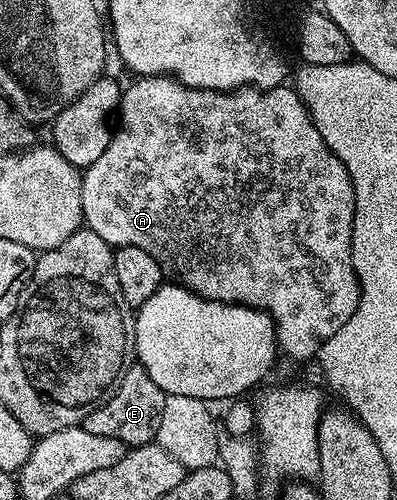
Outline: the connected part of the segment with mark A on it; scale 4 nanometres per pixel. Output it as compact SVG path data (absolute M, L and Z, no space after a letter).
M162 74L139 76L131 87L124 89L117 111L117 125L111 135L109 148L91 166L82 171L81 204L86 229L97 232L112 248L132 246L141 248L157 260L164 275L199 297L221 303L235 303L263 310L275 324L278 349L291 358L311 358L353 316L359 303L359 281L351 267L351 233L355 215L355 193L349 172L332 150L327 148L321 132L313 124L305 104L290 85L272 90L244 88L224 92L221 90L194 90L183 86L176 78Z

